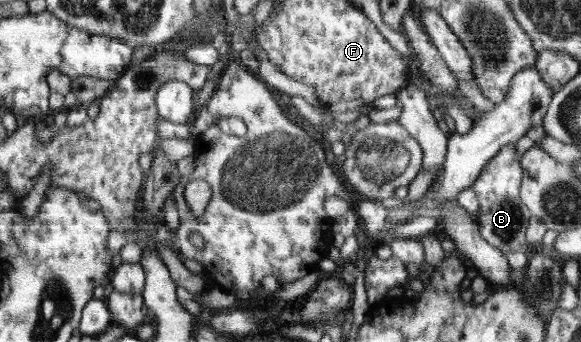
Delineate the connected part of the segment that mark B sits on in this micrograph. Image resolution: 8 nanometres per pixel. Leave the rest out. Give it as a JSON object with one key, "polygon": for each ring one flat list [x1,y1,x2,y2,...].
{"polygon":[[508,144,498,149,496,155,490,157,488,163,482,167,482,171,476,177,475,185,471,188,476,193,480,208,477,216,479,235,497,251,500,251,503,257,506,252,518,251,528,254,532,249,525,237,527,224,532,216,519,197,524,170,520,166,514,146,515,144]]}

